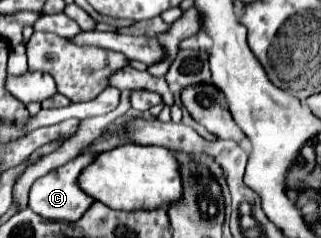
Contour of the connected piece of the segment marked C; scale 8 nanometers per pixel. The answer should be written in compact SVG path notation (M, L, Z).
M82 154L82 156L76 156L74 160L66 162L64 166L48 172L46 176L38 178L32 188L30 188L30 200L28 200L28 208L32 212L36 212L38 216L46 218L46 220L58 220L58 222L76 222L88 208L90 204L94 202L88 194L84 194L76 180L78 180L78 174L84 166L88 166L92 162L92 156L94 154Z

